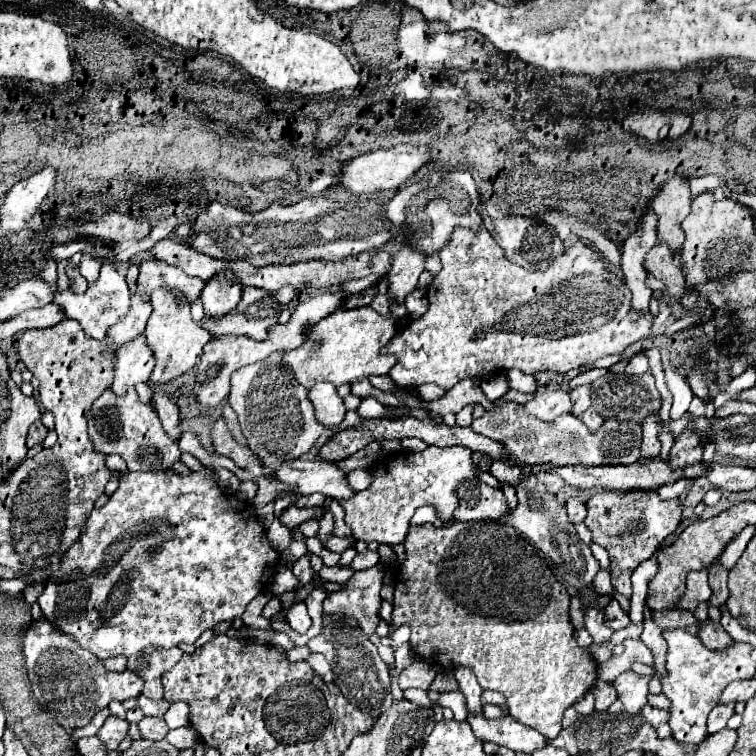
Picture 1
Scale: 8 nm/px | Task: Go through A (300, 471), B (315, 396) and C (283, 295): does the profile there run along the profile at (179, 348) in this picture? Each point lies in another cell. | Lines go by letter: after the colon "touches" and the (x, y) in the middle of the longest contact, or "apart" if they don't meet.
A: apart
B: apart
C: touches (204, 328)

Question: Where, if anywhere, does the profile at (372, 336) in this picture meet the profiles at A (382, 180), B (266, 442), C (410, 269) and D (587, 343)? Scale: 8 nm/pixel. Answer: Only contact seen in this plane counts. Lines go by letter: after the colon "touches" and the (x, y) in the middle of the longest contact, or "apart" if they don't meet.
A: apart
B: touches (293, 373)
C: apart
D: touches (394, 364)

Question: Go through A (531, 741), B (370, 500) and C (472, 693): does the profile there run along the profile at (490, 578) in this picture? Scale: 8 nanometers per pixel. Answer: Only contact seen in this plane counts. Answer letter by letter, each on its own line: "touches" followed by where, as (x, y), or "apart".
A: touches (529, 727)
B: touches (406, 534)
C: touches (473, 672)

